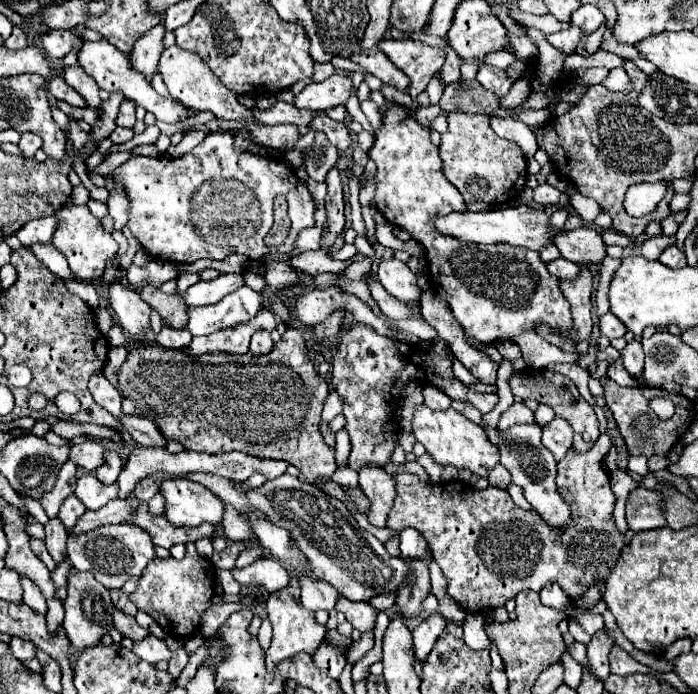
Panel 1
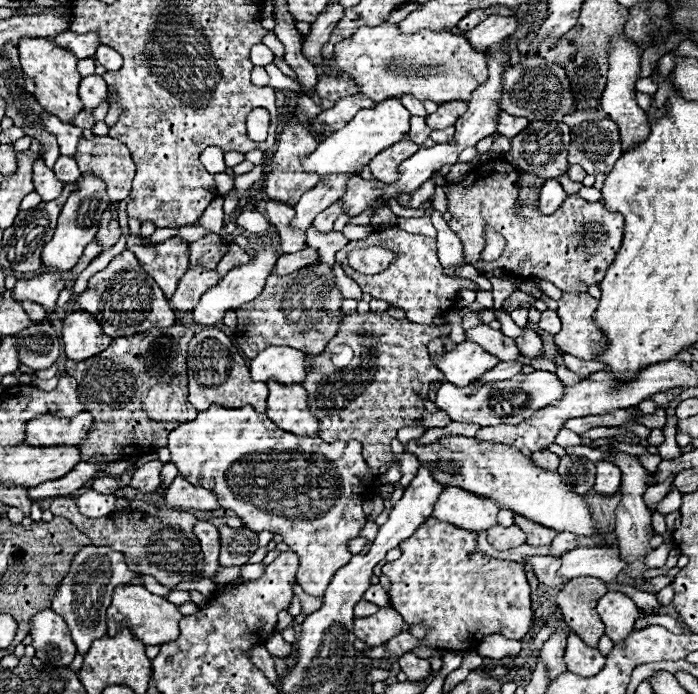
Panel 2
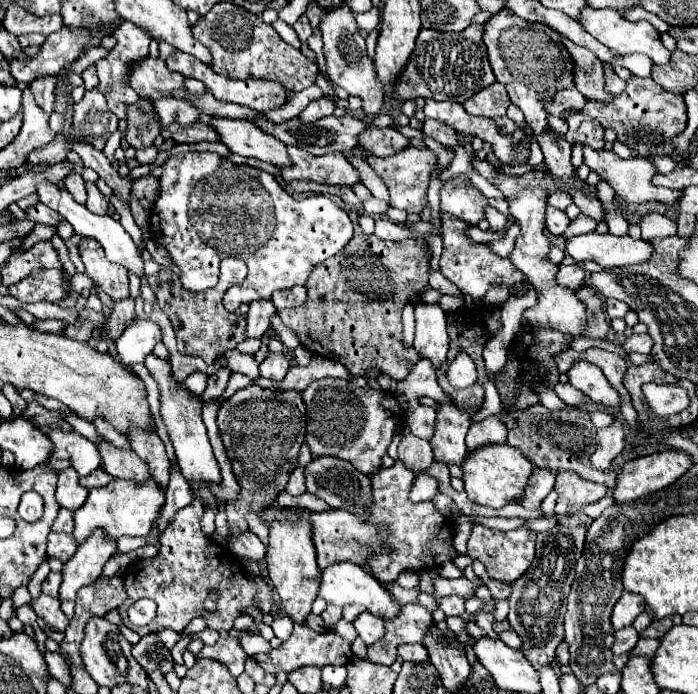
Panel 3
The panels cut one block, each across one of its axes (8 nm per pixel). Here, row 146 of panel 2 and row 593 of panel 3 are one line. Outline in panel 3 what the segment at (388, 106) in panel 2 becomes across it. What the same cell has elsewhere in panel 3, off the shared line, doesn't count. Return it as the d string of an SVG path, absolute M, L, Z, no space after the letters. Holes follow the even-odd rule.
M340 562L340 564L332 564L328 568L324 568L320 572L320 584L318 584L318 596L324 598L328 604L336 604L336 606L346 606L346 604L362 604L368 608L368 612L380 616L380 618L392 618L398 614L400 604L396 604L392 600L392 596L384 590L384 586L372 576L368 576L358 564L354 562Z

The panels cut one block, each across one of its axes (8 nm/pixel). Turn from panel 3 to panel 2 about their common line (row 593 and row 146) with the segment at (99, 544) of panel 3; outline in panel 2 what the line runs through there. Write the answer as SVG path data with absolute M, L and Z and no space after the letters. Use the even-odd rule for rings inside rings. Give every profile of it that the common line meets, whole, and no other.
M44 112L44 126L58 138L58 146L64 156L76 154L76 146L82 140L82 128L78 128L74 124L64 124L60 118L46 114L46 112Z

